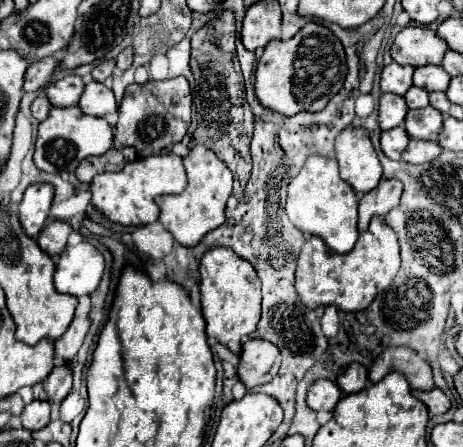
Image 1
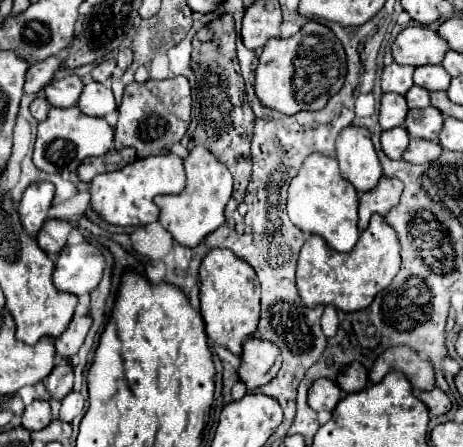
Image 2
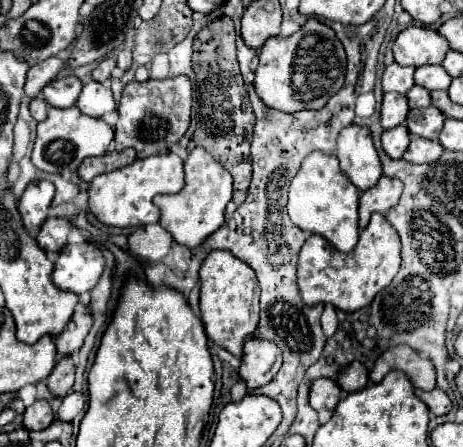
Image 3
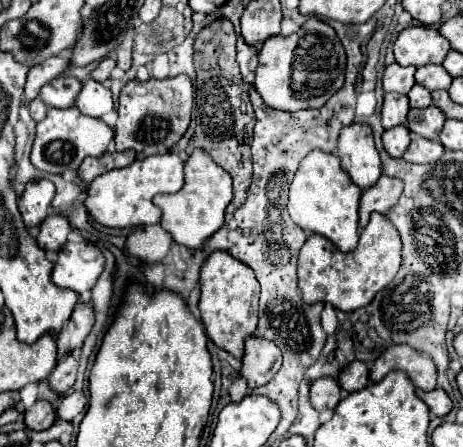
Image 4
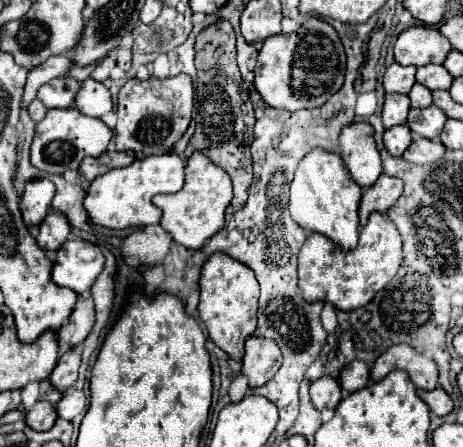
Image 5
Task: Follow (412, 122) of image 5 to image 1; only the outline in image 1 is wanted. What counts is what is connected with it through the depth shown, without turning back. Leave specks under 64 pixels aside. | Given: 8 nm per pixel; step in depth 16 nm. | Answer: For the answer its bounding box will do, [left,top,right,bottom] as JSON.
[404,106,444,140]

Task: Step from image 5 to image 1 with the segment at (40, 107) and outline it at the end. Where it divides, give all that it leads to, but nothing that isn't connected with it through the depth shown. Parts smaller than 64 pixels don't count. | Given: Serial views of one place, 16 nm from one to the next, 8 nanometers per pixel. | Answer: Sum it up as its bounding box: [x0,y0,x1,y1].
[32,94,52,120]

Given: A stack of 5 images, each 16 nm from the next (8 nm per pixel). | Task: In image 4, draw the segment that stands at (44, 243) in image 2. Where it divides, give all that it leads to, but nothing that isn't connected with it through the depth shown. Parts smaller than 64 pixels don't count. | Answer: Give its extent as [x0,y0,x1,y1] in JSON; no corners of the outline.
[38,216,72,252]

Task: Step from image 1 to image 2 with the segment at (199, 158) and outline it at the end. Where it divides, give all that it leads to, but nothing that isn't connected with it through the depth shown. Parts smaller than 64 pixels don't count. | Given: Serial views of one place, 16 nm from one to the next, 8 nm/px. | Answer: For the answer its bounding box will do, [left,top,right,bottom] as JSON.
[156,146,232,246]

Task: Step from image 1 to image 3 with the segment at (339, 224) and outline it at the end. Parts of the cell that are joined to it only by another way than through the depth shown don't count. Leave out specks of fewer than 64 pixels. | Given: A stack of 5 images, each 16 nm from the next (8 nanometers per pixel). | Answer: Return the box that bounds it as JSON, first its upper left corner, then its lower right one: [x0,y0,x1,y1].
[288,152,360,252]

